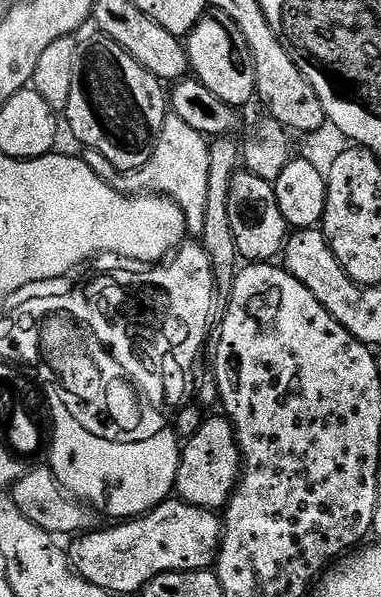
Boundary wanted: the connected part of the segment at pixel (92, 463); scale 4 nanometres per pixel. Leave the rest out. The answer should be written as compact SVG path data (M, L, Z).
M57 409L57 437L51 442L51 468L66 493L82 503L88 503L98 514L117 517L113 519L132 519L170 500L177 488L182 448L173 421L161 425L157 433L149 433L149 429L133 425L133 437L129 437L129 433L125 433L125 437L117 437L117 433L113 433L113 437L105 437L105 421L101 421L101 429L95 431L91 425L80 425L78 421L73 421L73 413L69 413L69 409Z

